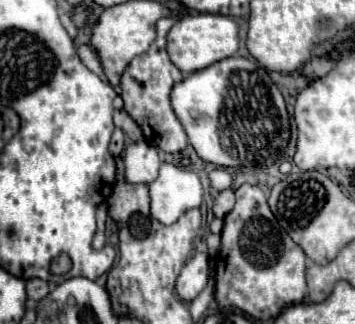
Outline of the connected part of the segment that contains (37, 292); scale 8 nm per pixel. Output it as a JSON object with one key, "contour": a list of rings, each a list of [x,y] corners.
{"contour":[[[28,279],[26,281],[26,291],[28,291],[28,303],[34,305],[36,301],[40,301],[42,297],[48,295],[50,291],[50,285],[42,279]]]}

